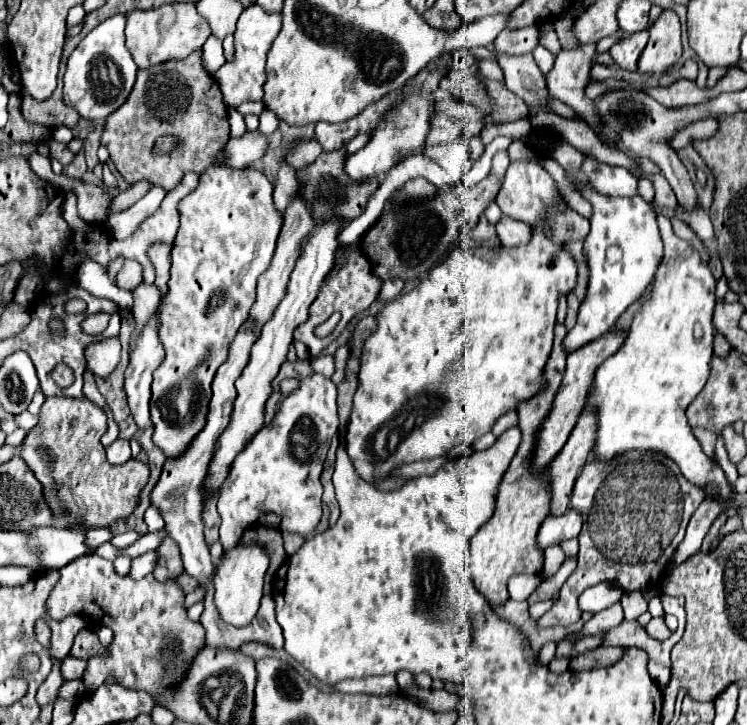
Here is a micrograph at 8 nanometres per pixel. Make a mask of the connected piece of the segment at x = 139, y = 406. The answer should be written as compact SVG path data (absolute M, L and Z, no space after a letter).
M159 308L149 318L145 328L135 340L135 348L129 356L129 364L125 368L125 392L129 400L129 408L135 416L139 428L151 426L149 418L149 398L151 398L151 376L163 362L163 344L159 342Z

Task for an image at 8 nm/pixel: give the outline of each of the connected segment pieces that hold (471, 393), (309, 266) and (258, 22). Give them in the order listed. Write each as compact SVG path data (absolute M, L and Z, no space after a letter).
M551 210L545 212L545 216L539 218L539 222L531 228L531 240L527 244L519 244L513 248L489 248L489 246L477 246L473 242L461 242L457 248L441 262L437 264L429 276L415 286L411 292L397 296L393 302L389 302L375 318L377 318L377 330L363 342L361 348L361 366L357 372L357 390L353 394L353 408L349 414L347 424L347 436L345 436L345 448L347 454L361 478L367 482L373 482L373 478L385 478L391 470L395 470L401 464L429 460L437 456L445 456L455 444L471 444L475 438L481 438L483 434L491 432L495 420L509 410L517 410L521 402L527 402L529 398L537 396L545 388L545 364L549 360L551 348L553 348L553 330L555 330L555 316L559 306L559 296L567 294L569 290L575 292L577 288L577 264L573 254L563 246L551 240L551 230L547 228L547 222L551 218Z
M329 218L327 222L321 222L315 226L313 234L309 236L297 266L291 274L291 280L287 284L287 294L285 298L279 302L279 306L273 312L273 318L261 328L261 336L257 338L257 342L251 348L251 360L245 366L241 378L237 380L237 400L235 400L235 408L231 414L231 422L227 426L227 430L219 436L217 442L217 450L215 456L211 460L211 466L207 470L205 476L205 488L207 492L211 492L211 488L219 488L225 482L225 476L229 474L229 466L235 460L235 456L245 448L247 440L261 430L263 426L263 410L265 410L265 402L271 396L271 382L279 372L279 366L285 362L289 344L293 342L293 330L303 324L309 316L309 306L311 302L317 298L321 284L325 280L325 276L329 274L329 270L335 266L335 252L339 248L337 236L341 232L341 228L345 226L343 218Z
M251 4L243 10L237 20L235 30L235 60L227 62L223 68L217 70L215 82L223 94L223 102L227 106L239 106L243 102L255 102L263 96L263 82L265 82L265 58L267 52L281 30L281 14L269 14L261 6Z

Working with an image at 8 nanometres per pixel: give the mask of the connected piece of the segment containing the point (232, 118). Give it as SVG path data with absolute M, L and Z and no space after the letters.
M229 110L229 128L231 128L231 136L243 136L245 134L245 122L237 110Z

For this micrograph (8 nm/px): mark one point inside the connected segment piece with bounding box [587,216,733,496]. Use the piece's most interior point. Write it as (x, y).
(641, 393)

